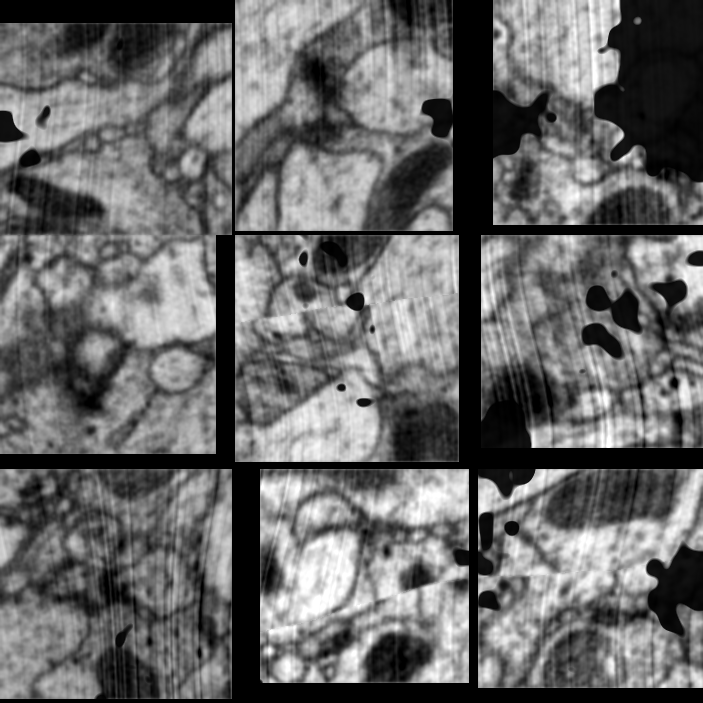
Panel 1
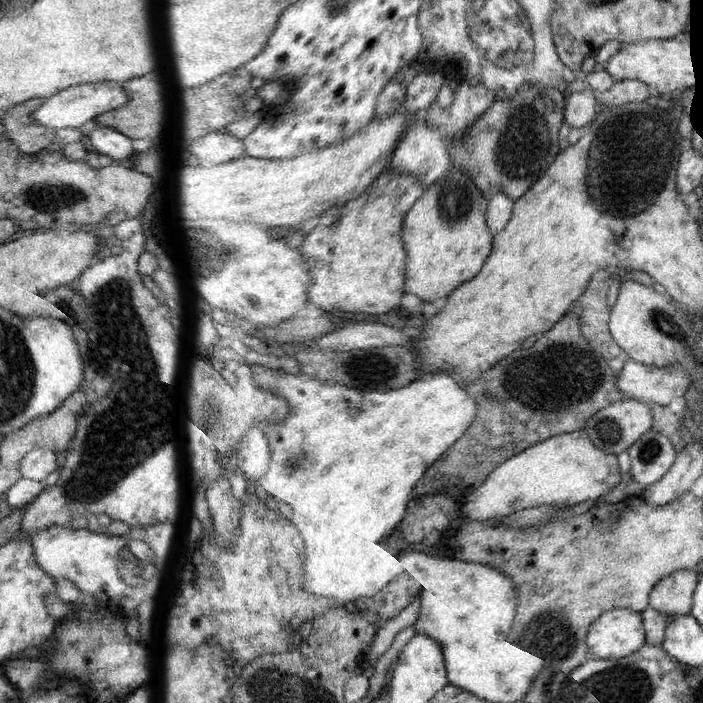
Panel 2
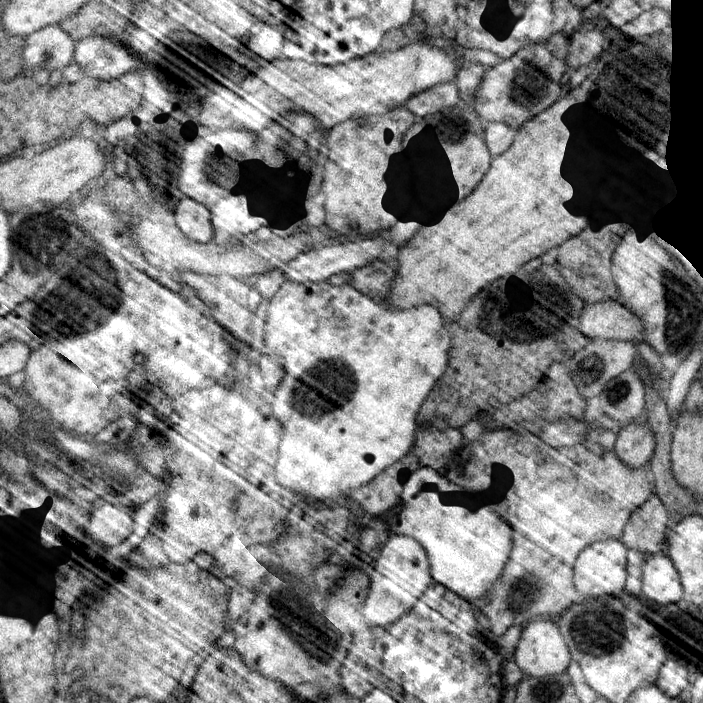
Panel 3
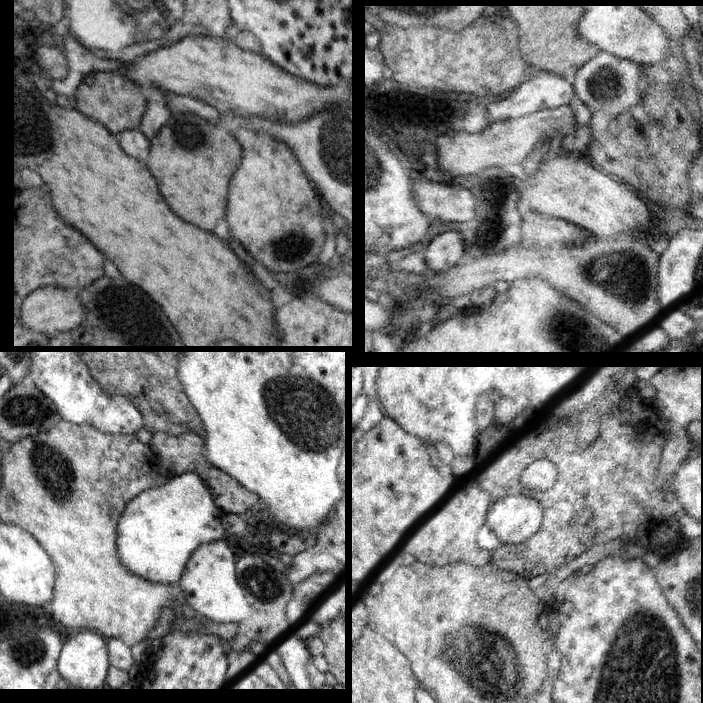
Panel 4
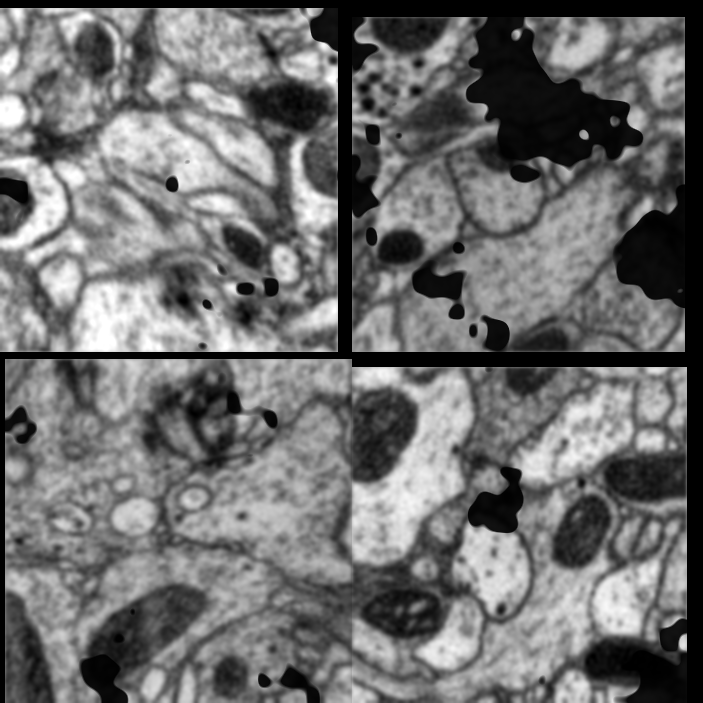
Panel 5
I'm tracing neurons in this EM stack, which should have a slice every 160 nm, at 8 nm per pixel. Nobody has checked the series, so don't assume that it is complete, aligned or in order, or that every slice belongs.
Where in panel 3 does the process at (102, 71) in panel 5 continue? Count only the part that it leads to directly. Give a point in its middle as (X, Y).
(52, 47)

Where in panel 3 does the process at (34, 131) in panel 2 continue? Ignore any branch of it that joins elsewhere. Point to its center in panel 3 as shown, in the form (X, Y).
(9, 48)

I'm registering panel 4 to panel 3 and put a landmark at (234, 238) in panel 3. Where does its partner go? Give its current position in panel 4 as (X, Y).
(402, 264)

